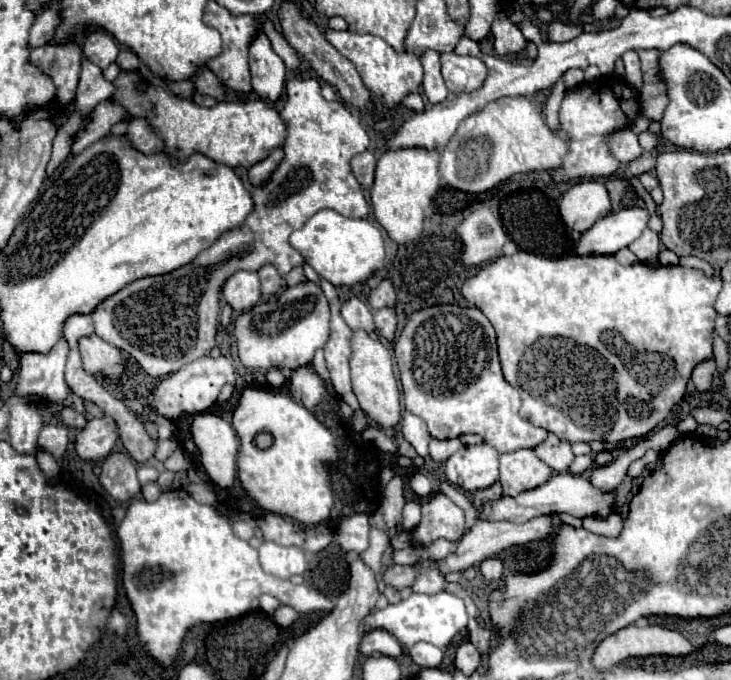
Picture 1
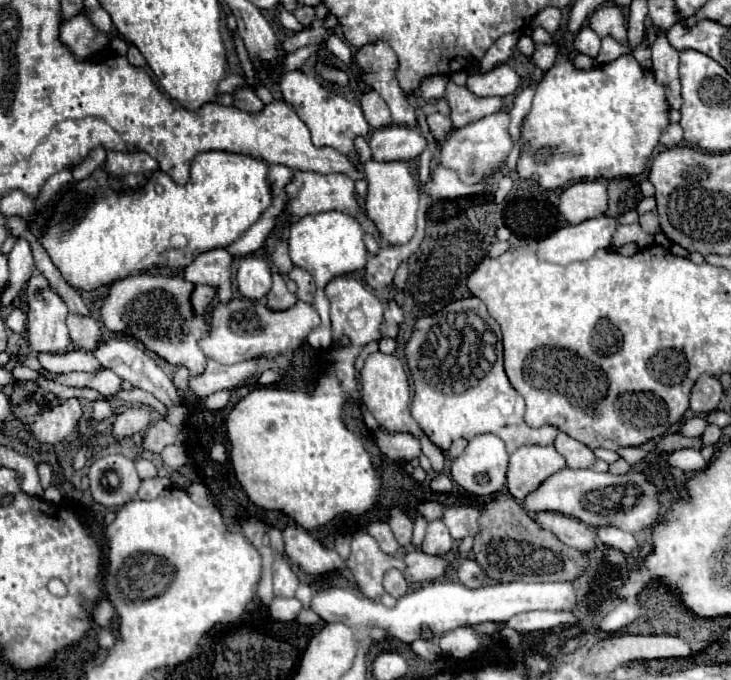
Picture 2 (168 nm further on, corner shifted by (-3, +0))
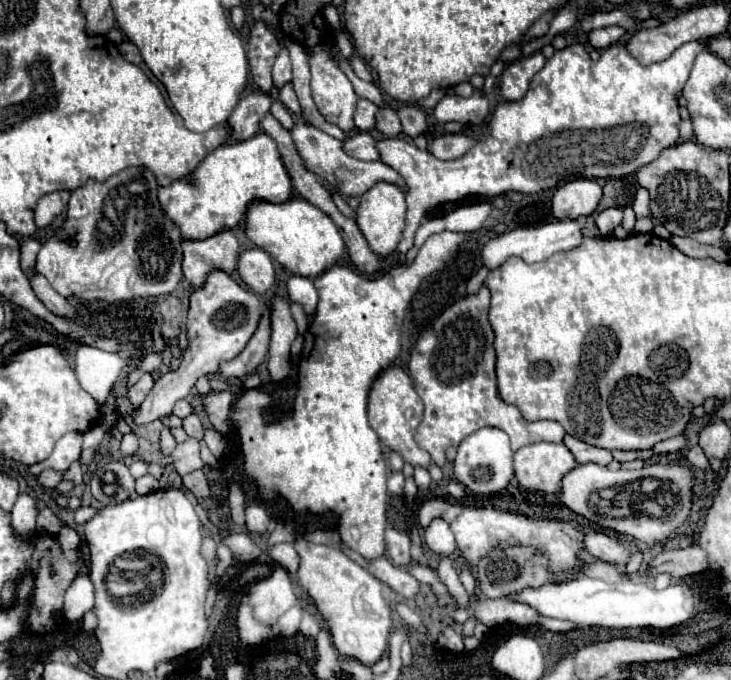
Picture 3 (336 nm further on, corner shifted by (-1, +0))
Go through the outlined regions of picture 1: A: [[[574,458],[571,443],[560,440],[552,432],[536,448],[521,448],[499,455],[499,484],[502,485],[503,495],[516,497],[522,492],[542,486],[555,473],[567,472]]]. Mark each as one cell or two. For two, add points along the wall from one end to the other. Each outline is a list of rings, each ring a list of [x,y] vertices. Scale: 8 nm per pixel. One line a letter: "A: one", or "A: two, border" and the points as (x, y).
A: two, border (533, 449), (533, 452), (554, 473)

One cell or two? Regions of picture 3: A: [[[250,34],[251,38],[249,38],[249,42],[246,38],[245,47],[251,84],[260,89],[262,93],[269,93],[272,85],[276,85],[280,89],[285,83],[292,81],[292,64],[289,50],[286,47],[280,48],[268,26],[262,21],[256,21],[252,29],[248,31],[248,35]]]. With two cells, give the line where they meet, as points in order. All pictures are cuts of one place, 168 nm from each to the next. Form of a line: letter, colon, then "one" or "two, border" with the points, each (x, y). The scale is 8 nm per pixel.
A: two, border (280, 48), (274, 57), (271, 71), (274, 84)

